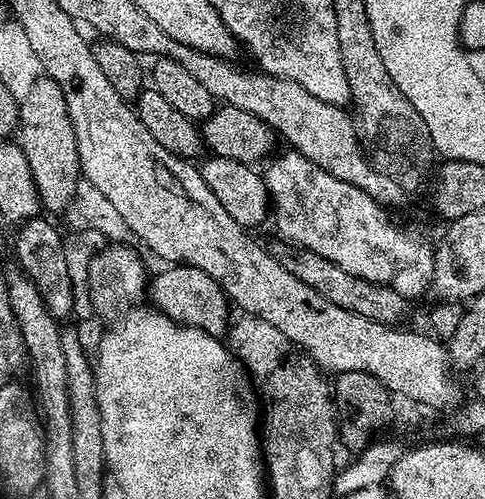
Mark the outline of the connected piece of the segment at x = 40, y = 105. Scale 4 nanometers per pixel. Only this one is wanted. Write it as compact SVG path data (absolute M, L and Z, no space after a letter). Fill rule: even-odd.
M40 78L33 89L30 92L30 105L19 106L17 143L29 162L35 189L39 191L40 205L51 212L59 212L74 201L81 184L77 138L61 86L50 78Z

